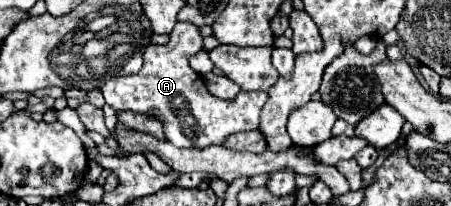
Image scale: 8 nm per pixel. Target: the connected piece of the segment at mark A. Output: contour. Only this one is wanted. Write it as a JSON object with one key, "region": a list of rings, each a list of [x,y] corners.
{"region":[[[178,22],[170,34],[170,42],[164,46],[154,46],[148,44],[144,52],[144,66],[140,68],[138,74],[124,76],[124,78],[110,78],[106,80],[100,90],[104,94],[106,104],[110,104],[114,110],[132,110],[140,114],[150,114],[158,118],[164,126],[164,136],[170,144],[176,148],[206,148],[206,146],[222,146],[230,134],[244,132],[244,130],[254,130],[260,126],[260,110],[266,102],[266,92],[240,92],[234,100],[220,100],[212,96],[198,72],[192,70],[190,66],[190,56],[198,54],[204,50],[202,34],[198,26],[190,22]]]}

